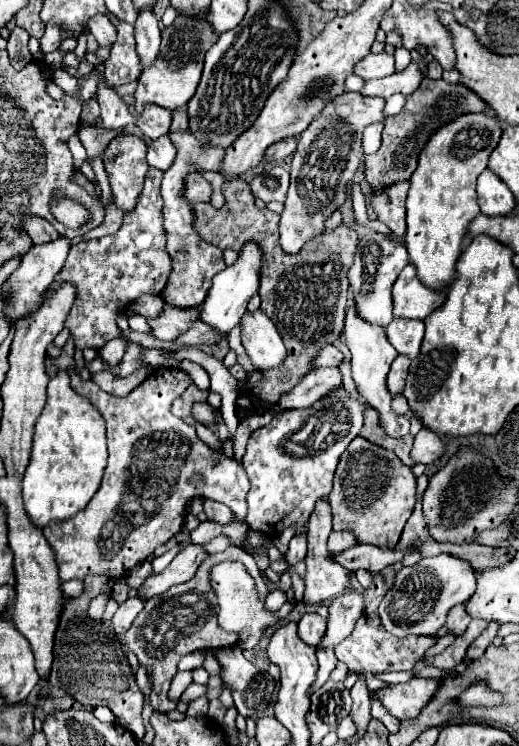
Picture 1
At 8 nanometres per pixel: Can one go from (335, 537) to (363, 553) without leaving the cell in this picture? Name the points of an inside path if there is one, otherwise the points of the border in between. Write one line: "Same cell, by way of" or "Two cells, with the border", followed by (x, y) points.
Two cells, with the border (332, 554), (343, 552), (344, 550), (347, 550), (348, 548), (355, 546), (357, 543)

